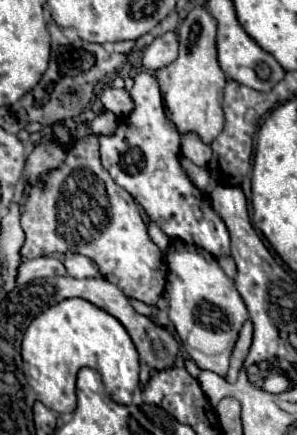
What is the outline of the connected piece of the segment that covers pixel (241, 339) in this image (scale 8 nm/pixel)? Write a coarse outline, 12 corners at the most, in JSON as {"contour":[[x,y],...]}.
{"contour":[[245,321],[231,355],[226,379],[237,380],[249,353],[253,324]]}

